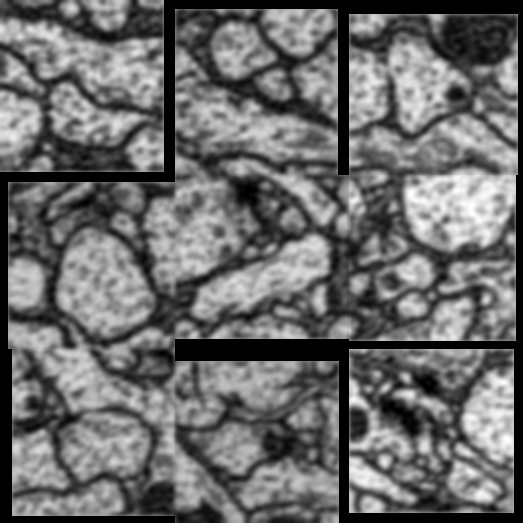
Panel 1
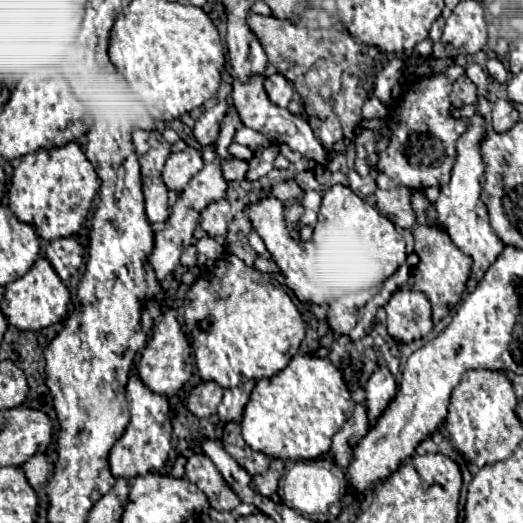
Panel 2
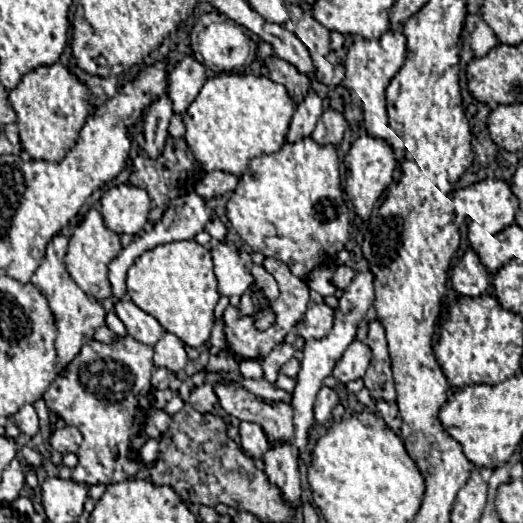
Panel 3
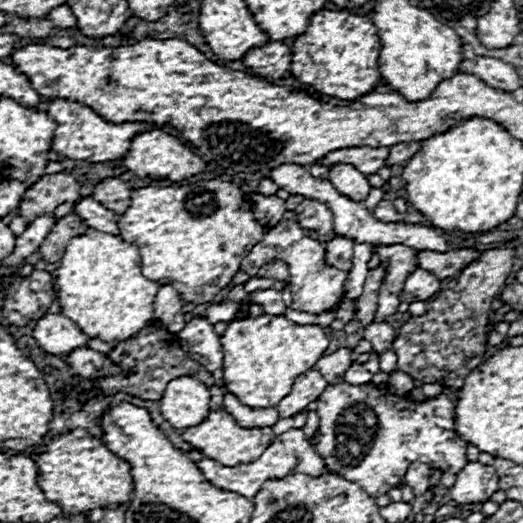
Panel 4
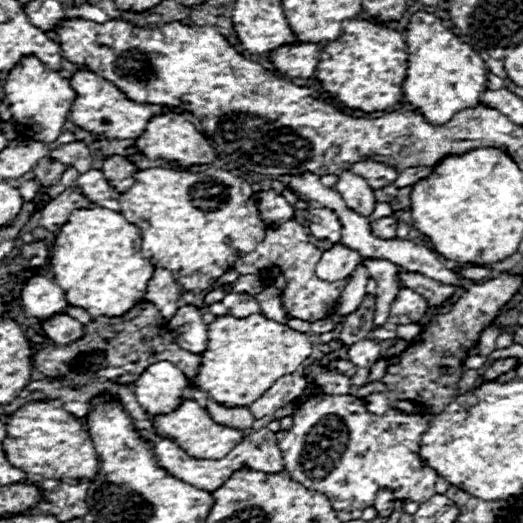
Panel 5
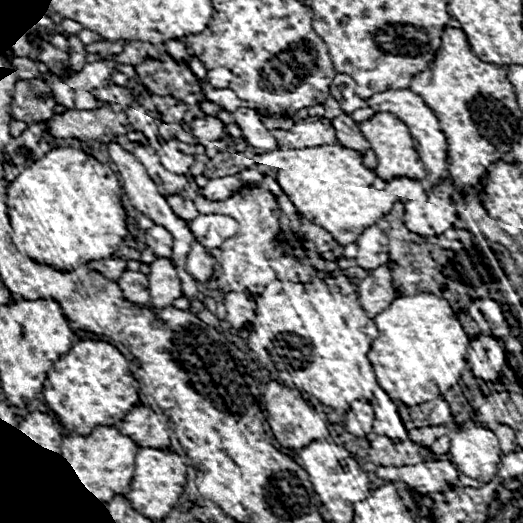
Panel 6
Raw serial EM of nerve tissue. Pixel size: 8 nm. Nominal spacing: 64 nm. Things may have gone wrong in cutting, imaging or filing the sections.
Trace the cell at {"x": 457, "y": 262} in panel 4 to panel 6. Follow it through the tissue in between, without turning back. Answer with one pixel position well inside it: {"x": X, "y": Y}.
{"x": 255, "y": 256}

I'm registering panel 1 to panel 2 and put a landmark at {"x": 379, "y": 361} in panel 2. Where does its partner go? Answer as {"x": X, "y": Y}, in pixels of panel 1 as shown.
{"x": 140, "y": 358}

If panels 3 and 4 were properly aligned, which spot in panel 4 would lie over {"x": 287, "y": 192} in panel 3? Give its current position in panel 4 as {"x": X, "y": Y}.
{"x": 181, "y": 241}

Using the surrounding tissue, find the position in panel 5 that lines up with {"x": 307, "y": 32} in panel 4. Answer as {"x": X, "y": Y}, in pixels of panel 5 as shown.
{"x": 341, "y": 42}

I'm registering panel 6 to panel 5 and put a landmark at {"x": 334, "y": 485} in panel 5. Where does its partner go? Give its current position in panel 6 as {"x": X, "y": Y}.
{"x": 297, "y": 28}

